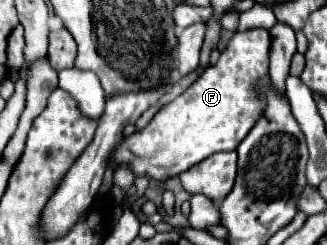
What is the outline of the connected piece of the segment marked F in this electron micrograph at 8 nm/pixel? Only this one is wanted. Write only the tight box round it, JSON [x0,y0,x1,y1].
[109,29,271,181]

